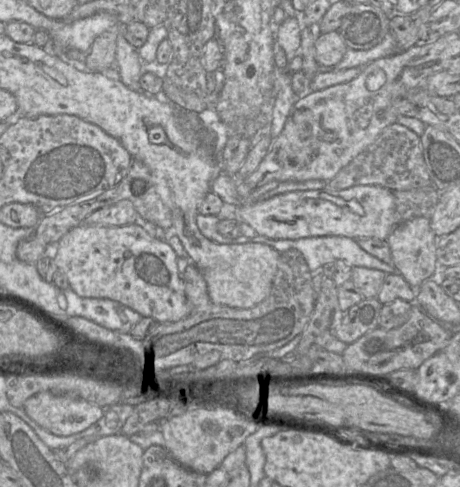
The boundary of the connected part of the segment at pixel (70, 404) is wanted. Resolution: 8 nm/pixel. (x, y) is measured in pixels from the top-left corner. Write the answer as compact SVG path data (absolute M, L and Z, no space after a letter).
M40 392L22 408L37 424L56 436L70 436L96 423L104 409L77 396Z

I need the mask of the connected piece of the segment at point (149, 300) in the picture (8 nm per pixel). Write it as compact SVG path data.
M142 221L120 227L80 224L51 248L51 257L58 270L66 276L70 289L80 297L117 301L157 323L177 322L190 313L190 305L178 272L177 254L166 241L152 236Z

